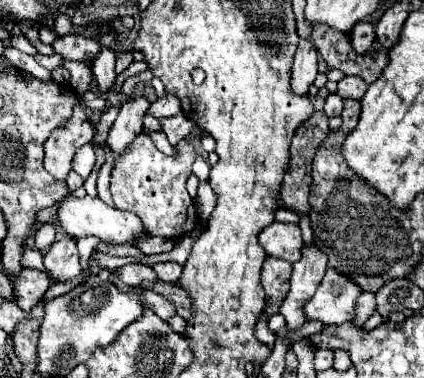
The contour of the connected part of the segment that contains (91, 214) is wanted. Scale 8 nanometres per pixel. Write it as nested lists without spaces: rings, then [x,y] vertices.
[[[88,195],[82,197],[82,199],[68,197],[68,199],[64,199],[64,203],[58,209],[58,217],[60,217],[62,231],[66,231],[74,239],[92,235],[92,237],[98,237],[104,243],[138,247],[140,237],[148,237],[146,225],[140,221],[140,217],[136,217],[136,213],[114,209],[114,207],[106,205],[100,197],[88,197]]]

